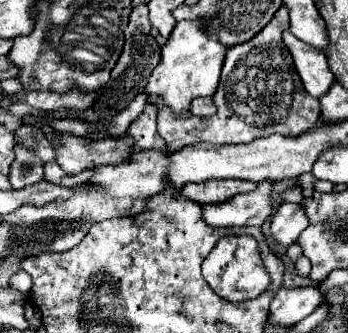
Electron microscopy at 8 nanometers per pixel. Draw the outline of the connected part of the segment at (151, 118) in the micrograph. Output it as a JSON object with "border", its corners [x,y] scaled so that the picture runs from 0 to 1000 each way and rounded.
{"border":[[[422,315],[417,333],[371,375],[365,399],[388,417],[388,453],[405,453],[405,447],[480,453],[474,423],[445,393],[445,357],[451,357],[451,321]]]}

